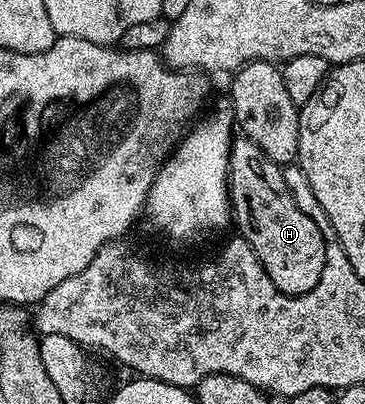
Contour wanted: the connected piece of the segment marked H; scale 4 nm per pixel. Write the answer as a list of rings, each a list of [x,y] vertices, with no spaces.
[[[236,137],[231,143],[227,185],[234,225],[239,225],[238,233],[250,244],[269,280],[273,280],[282,294],[304,294],[312,290],[325,268],[325,240],[317,224],[297,208],[280,163],[269,160],[251,138]]]

